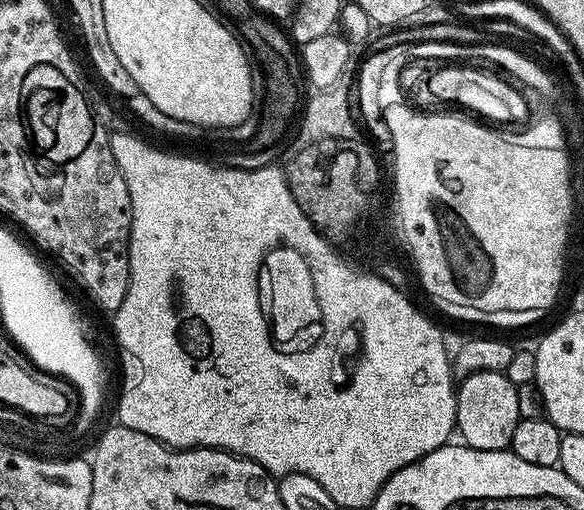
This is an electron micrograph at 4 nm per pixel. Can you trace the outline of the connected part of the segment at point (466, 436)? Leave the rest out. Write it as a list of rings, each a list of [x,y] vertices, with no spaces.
[[[476,371],[469,373],[467,377],[461,378],[456,389],[458,398],[458,420],[456,422],[457,432],[462,432],[461,440],[472,449],[480,451],[496,451],[497,449],[509,450],[512,431],[516,431],[520,420],[519,400],[517,399],[518,386],[513,385],[506,378],[505,372]]]

